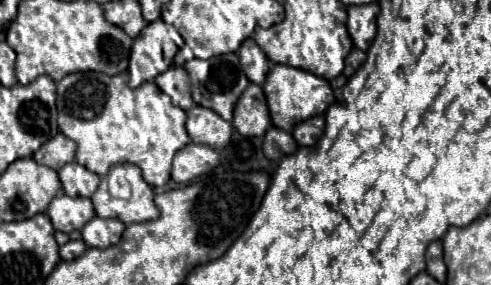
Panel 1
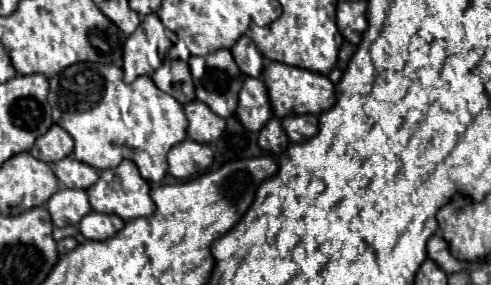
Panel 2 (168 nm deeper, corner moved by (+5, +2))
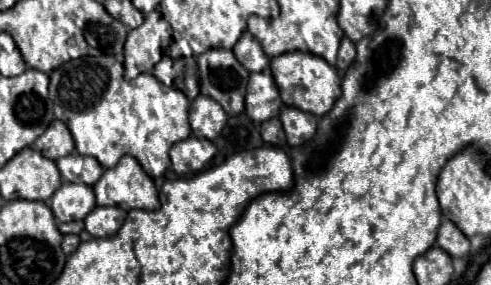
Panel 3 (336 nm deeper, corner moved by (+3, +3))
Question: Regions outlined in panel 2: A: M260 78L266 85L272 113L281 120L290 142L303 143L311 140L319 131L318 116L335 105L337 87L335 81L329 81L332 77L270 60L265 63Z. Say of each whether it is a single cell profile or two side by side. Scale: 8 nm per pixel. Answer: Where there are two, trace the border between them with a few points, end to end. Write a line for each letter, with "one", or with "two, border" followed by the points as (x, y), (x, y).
A: two, border (317, 116), (309, 113), (290, 114), (279, 119)

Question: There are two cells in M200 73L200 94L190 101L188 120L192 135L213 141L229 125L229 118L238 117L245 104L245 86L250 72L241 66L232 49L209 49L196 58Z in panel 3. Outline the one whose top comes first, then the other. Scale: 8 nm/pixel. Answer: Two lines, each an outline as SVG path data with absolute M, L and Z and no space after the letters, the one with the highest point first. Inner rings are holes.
M209 49L196 58L200 94L215 100L228 114L238 117L245 104L245 86L250 72L241 66L232 49Z
M198 94L190 101L188 120L192 135L213 141L229 125L229 117L223 108L209 96Z

